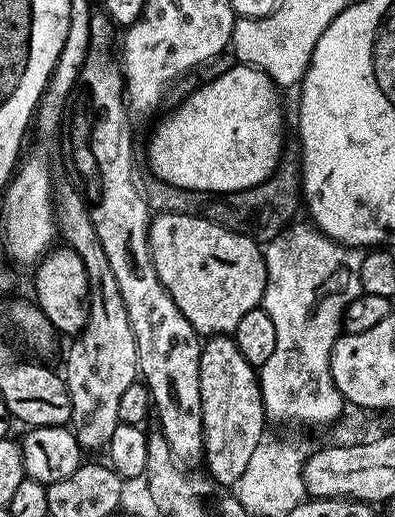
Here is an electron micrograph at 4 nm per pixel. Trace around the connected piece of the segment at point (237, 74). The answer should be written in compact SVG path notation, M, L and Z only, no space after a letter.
M233 65L225 73L221 73L215 79L208 79L202 84L176 111L171 111L155 127L155 132L151 135L151 140L147 143L147 163L151 166L150 174L154 178L169 183L174 187L189 189L190 191L205 191L208 193L238 193L256 187L258 183L263 183L275 174L275 168L279 166L284 158L283 152L283 103L279 100L280 88L276 87L271 79L263 71L255 67L246 65Z

